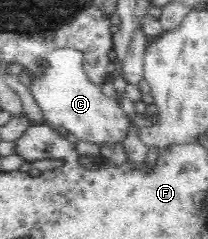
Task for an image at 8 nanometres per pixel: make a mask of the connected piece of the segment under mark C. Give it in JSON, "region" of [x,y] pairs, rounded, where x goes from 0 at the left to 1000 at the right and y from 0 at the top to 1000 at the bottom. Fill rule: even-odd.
{"region":[[[274,201],[221,234],[231,289],[202,318],[154,326],[144,389],[202,456],[216,523],[356,565],[375,590],[500,607],[596,607],[639,494],[591,469],[582,444],[486,385],[481,356],[428,343],[399,293],[394,218],[356,201]]]}

